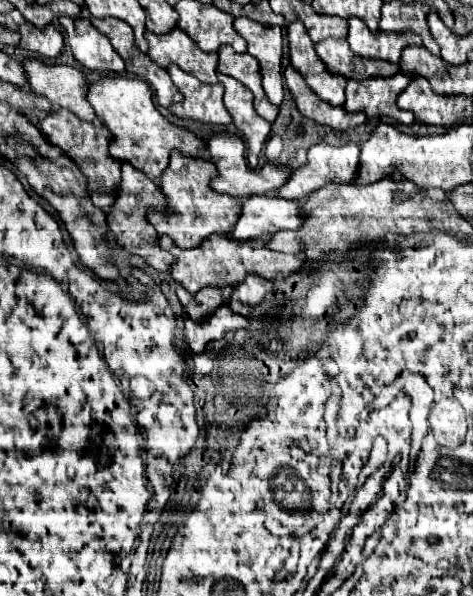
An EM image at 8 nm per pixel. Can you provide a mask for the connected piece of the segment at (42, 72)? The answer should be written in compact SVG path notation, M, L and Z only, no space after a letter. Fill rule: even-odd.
M25 59L23 67L33 93L47 97L53 107L69 109L81 121L93 123L97 119L93 107L87 103L89 81L81 71L69 65L45 65L39 59Z

